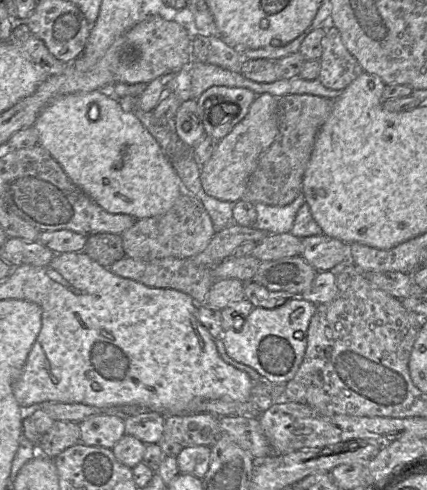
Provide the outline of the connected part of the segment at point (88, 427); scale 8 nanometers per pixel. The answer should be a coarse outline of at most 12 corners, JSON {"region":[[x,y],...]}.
{"region":[[100,414],[80,425],[80,442],[112,449],[124,418]]}

